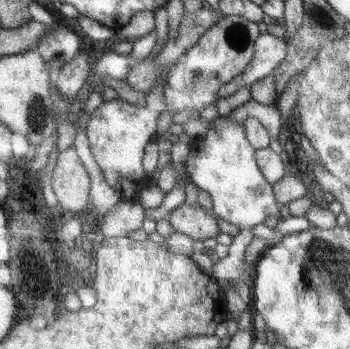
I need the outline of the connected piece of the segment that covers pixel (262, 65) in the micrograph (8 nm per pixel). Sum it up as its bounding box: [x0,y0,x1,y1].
[216,33,288,101]

